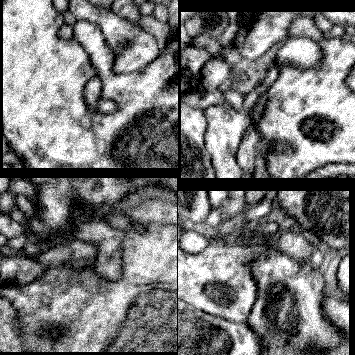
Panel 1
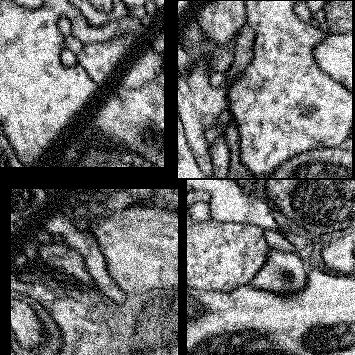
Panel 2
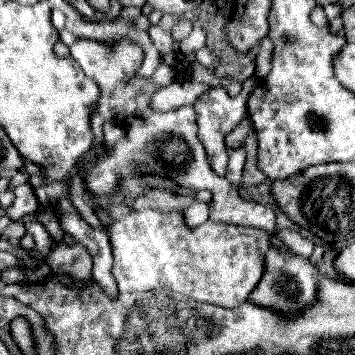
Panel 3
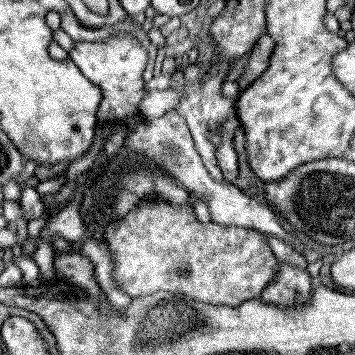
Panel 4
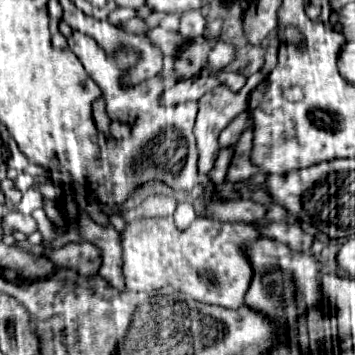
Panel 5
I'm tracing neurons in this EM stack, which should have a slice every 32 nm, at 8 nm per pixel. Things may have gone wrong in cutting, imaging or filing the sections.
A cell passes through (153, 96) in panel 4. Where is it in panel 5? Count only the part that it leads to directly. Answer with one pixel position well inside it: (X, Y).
(194, 89)

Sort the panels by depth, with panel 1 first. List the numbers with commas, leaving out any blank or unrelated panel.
1, 5, 3, 2, 4

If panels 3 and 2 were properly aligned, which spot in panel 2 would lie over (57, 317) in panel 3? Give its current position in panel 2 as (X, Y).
(55, 305)

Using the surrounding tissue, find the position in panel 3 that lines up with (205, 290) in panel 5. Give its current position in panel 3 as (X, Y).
(206, 290)

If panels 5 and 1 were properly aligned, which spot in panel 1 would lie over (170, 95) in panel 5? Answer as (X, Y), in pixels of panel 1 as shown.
(167, 81)

